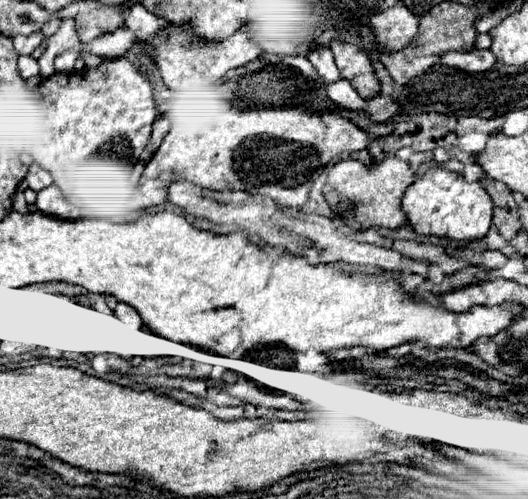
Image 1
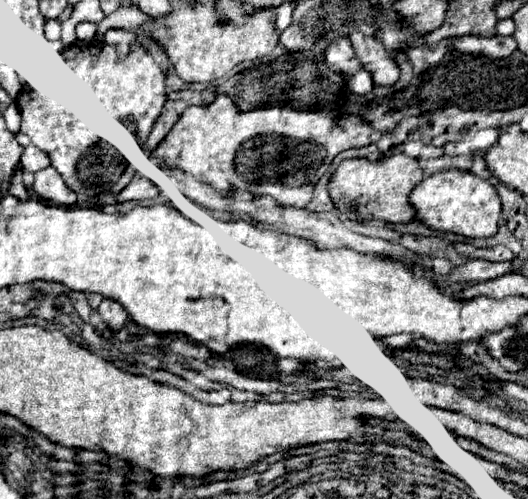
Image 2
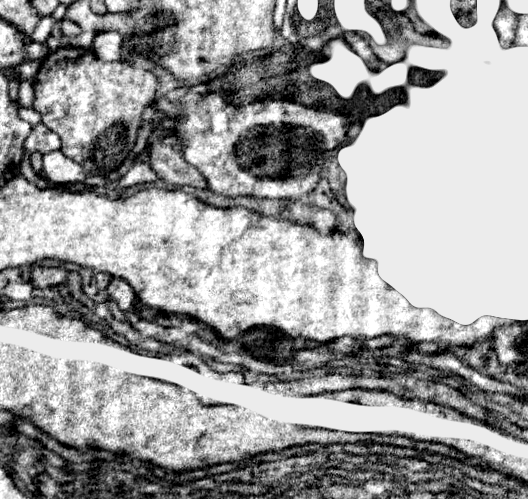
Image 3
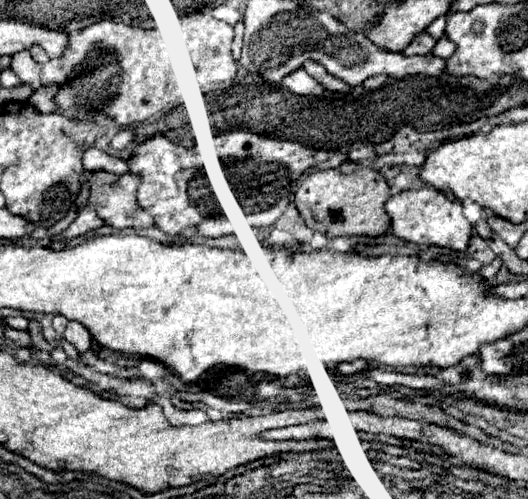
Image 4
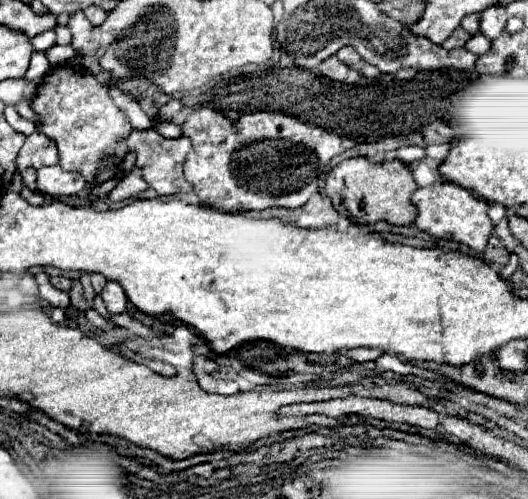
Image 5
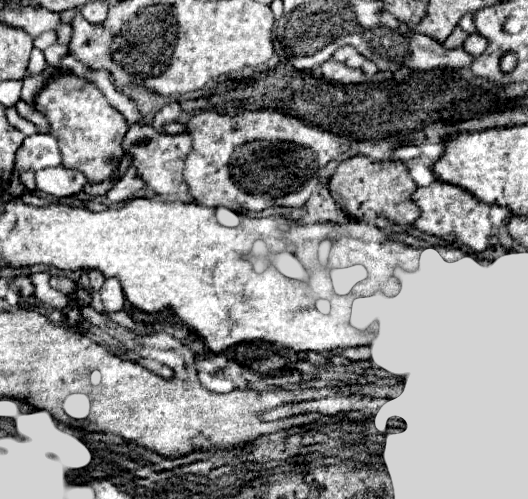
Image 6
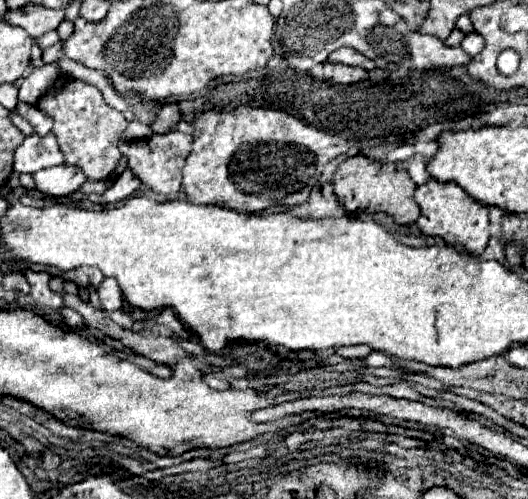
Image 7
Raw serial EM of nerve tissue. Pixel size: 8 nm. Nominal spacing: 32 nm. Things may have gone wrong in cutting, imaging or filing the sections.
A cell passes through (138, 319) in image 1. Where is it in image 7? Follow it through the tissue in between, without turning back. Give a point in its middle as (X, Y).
(110, 294)

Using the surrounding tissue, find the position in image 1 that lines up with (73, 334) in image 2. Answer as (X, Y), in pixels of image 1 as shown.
(84, 367)

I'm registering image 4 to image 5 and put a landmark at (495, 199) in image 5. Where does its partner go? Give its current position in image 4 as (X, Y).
(471, 201)

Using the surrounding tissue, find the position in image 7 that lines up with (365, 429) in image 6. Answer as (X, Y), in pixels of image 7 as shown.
(365, 429)

